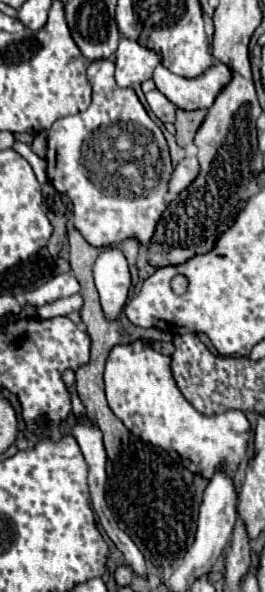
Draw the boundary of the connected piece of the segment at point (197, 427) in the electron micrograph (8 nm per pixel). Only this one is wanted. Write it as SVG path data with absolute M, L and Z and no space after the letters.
M147 341L113 347L105 367L105 393L109 407L131 433L165 449L173 459L179 459L189 471L205 479L211 479L221 461L227 465L229 473L235 473L245 457L249 421L243 411L231 409L217 415L199 413L177 387L171 357L153 351Z

